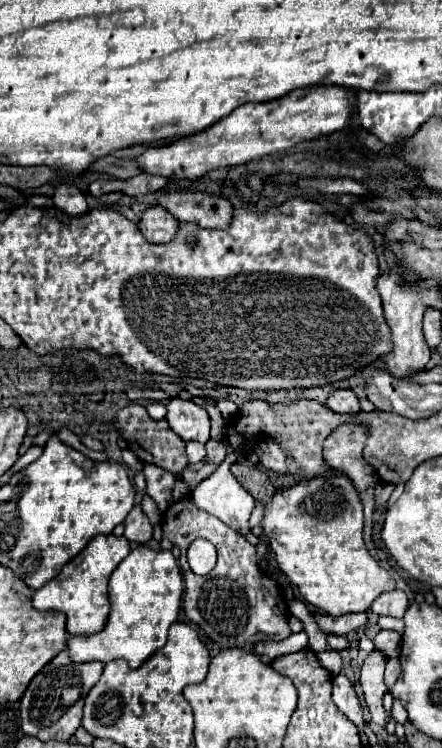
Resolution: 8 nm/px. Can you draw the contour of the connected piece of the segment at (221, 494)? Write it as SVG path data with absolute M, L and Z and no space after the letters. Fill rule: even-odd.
M225 420L221 432L221 441L226 446L226 460L218 466L218 470L216 470L212 476L208 476L206 480L198 482L198 484L190 490L190 496L192 496L194 504L196 504L200 510L204 510L204 512L208 512L208 514L220 518L226 526L230 526L230 528L236 530L238 534L246 536L246 534L250 532L248 518L250 518L250 512L252 512L252 508L254 508L254 498L246 492L246 488L244 488L244 486L232 476L232 472L230 472L231 465L237 460L237 451L242 451L243 448L242 438L240 438L234 430L228 428L230 428L230 422L229 420Z

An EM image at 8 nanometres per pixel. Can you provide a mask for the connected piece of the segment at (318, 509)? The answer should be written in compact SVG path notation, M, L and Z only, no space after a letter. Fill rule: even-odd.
M346 476L332 478L312 478L304 480L284 492L276 492L272 500L266 504L264 514L264 536L268 538L270 550L276 554L276 562L280 570L290 578L290 582L298 588L304 600L324 614L342 616L350 612L366 612L370 604L384 592L396 588L392 572L384 570L376 558L368 552L362 540L362 502L352 482Z

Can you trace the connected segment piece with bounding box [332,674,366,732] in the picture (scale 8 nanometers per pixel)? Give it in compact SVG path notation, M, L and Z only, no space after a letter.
M338 674L332 678L332 700L362 732L366 720L364 720L364 714L360 708L360 700L352 688L352 682L344 674Z

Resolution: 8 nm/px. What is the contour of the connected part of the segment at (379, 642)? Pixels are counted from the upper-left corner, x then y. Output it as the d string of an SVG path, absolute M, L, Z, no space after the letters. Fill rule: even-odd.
M380 630L374 638L374 646L378 652L386 654L386 658L396 658L400 654L400 634L396 634L396 630Z

